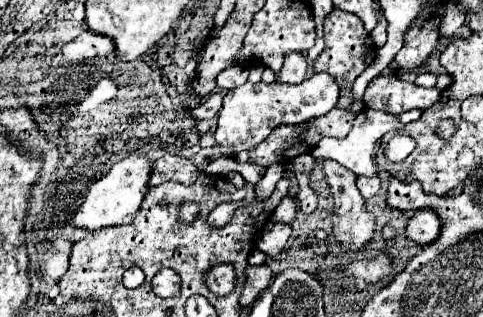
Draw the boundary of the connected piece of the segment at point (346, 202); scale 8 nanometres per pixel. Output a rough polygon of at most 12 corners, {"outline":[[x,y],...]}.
{"outline":[[322,160],[334,194],[334,236],[362,250],[376,222],[364,208],[356,174]]}

